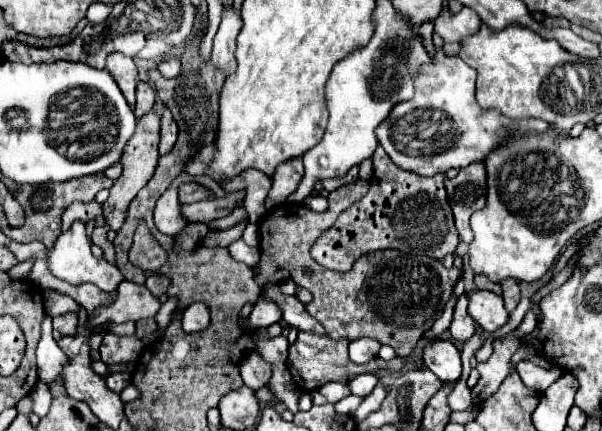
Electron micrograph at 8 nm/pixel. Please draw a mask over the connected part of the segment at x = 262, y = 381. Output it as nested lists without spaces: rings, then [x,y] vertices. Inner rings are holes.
[[[252,351],[250,355],[246,355],[246,359],[242,359],[242,363],[240,363],[240,375],[242,375],[244,385],[256,391],[256,389],[264,387],[270,381],[272,367],[256,351]]]

